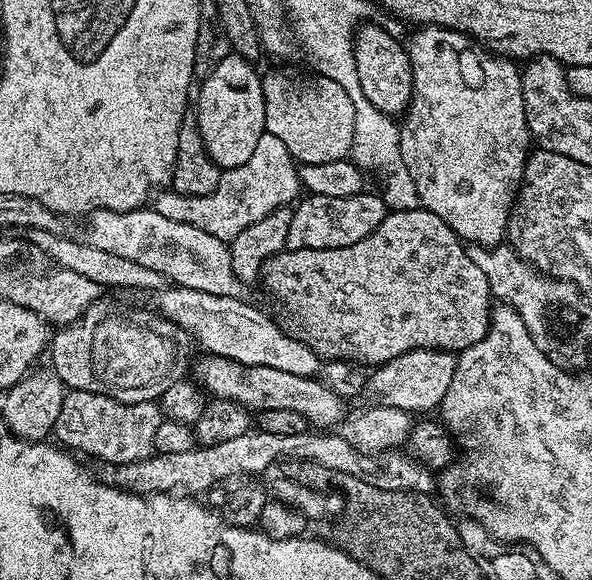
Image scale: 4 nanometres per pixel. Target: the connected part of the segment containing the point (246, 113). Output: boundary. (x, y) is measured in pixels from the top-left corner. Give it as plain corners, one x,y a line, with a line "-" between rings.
229,53
210,74
203,76
200,92
194,95
194,118
206,153
221,169
246,165
258,137
265,135
261,72
235,53

